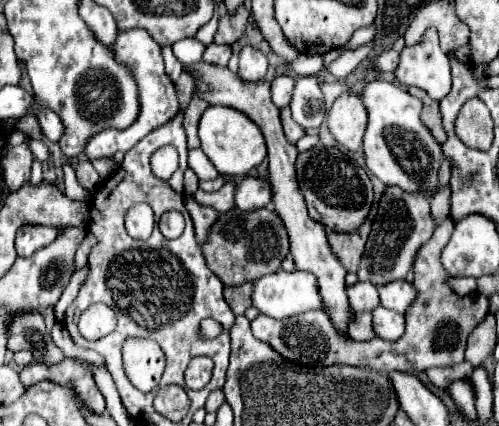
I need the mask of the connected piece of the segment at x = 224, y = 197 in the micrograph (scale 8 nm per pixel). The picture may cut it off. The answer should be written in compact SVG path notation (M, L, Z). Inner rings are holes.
M226 182L218 192L202 192L198 190L194 194L194 198L200 204L208 204L212 208L216 208L218 212L226 212L230 208L234 208L234 192L236 192L236 184L234 182Z

